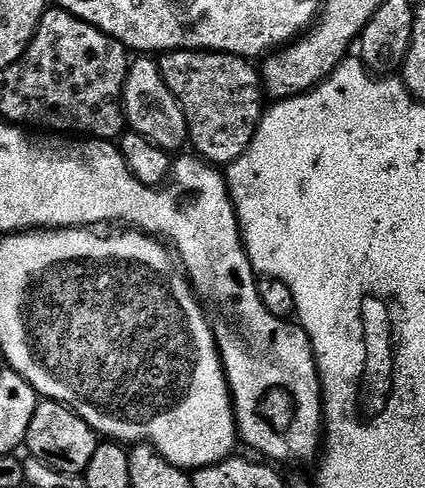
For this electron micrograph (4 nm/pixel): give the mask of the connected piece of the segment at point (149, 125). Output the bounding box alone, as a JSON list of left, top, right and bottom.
[124,57,188,153]

